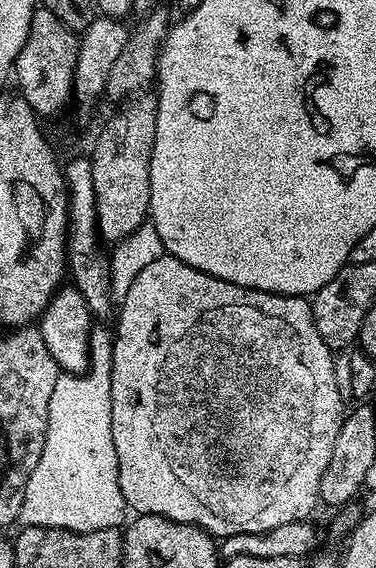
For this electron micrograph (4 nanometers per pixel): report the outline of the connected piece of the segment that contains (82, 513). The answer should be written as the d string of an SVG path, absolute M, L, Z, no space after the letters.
M91 328L90 368L85 373L62 373L52 390L52 403L48 403L48 427L44 439L44 451L36 471L24 487L24 503L20 507L18 521L23 526L36 529L67 529L77 533L122 529L127 524L128 506L120 491L116 447L112 443L112 375L110 364L114 354L114 335L108 328Z

